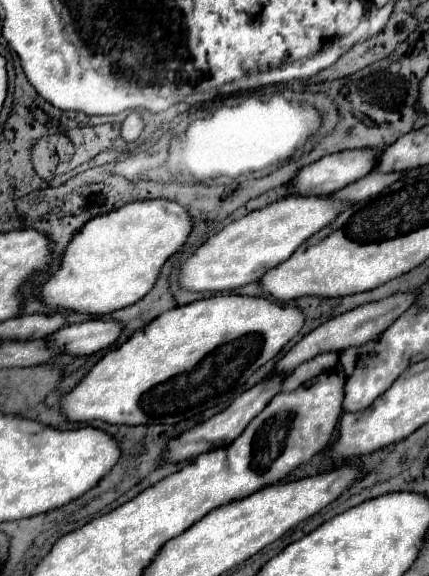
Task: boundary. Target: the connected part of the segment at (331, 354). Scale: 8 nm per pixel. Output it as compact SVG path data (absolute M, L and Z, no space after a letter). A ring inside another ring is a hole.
M328 351L328 353L322 353L322 355L316 355L314 359L302 363L300 367L296 367L286 379L284 379L284 385L282 385L282 391L292 391L296 387L300 387L304 381L324 373L324 371L330 371L330 369L336 369L338 365L338 353L336 351Z

